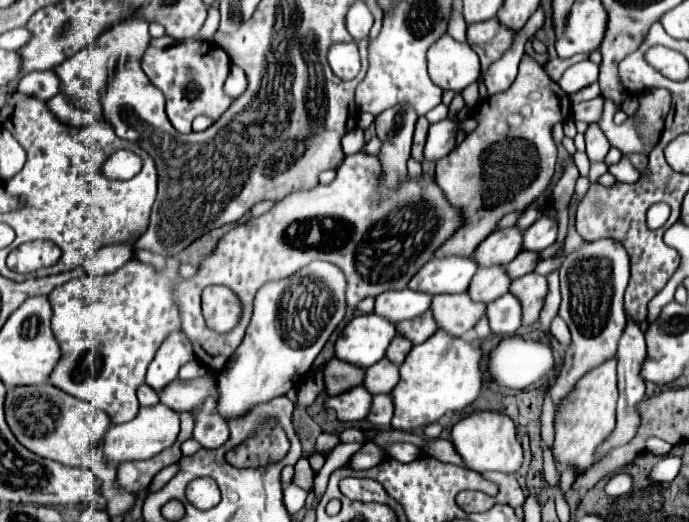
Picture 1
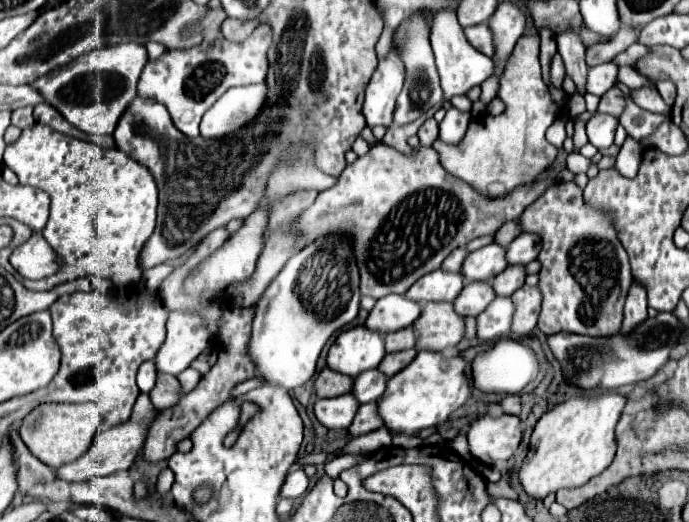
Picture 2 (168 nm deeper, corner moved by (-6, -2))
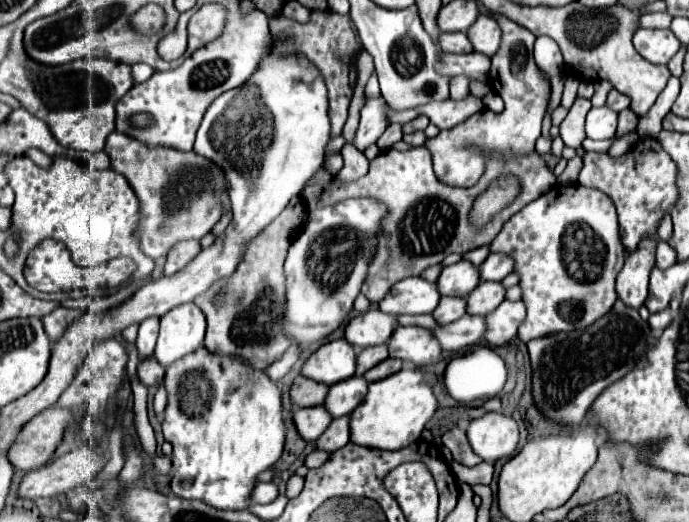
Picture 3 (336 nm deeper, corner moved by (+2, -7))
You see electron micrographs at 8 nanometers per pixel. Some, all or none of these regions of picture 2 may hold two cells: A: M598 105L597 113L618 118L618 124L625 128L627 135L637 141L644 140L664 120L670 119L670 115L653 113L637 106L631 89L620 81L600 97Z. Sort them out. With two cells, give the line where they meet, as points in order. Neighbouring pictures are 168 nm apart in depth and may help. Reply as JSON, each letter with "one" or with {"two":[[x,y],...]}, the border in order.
{"A":{"two":[[616,84],[625,102],[618,117]]}}

